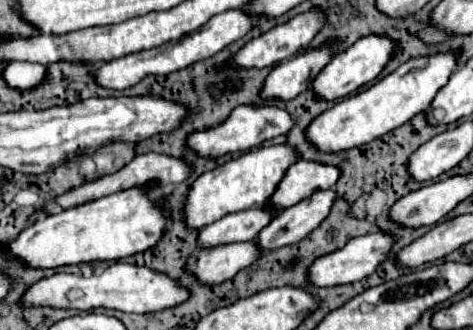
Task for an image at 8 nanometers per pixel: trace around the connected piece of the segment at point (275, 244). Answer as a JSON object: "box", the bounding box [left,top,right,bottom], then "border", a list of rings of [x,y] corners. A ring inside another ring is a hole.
{"box":[258,190,336,250],"border":[[[322,190],[286,208],[258,234],[258,246],[262,250],[276,250],[300,242],[328,218],[336,198],[336,190]]]}

